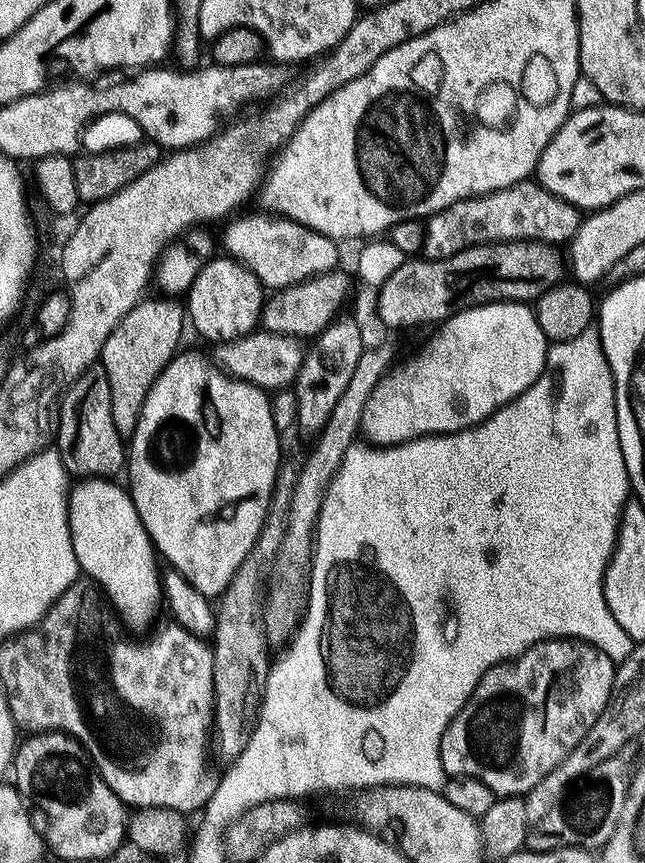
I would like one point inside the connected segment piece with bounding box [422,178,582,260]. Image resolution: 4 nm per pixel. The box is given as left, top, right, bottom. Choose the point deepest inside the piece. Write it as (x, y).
(526, 211)

